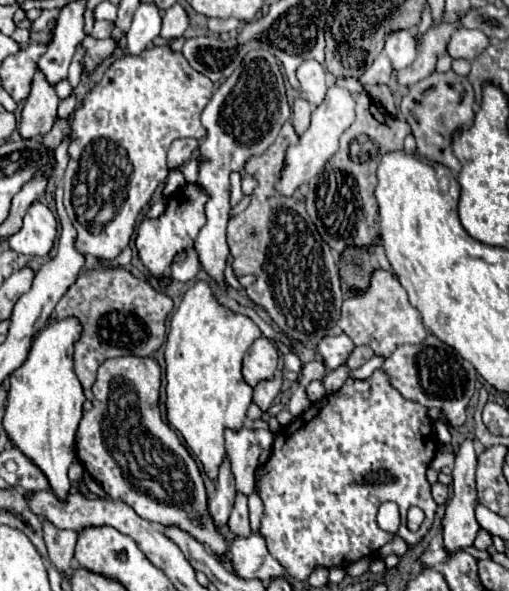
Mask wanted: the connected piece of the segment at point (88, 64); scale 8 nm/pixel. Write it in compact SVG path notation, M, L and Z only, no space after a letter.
M86 34L80 46L84 46L84 50L86 50L86 54L84 54L84 58L82 58L82 72L90 74L90 72L96 70L106 58L110 58L110 56L114 54L114 50L116 50L116 46L118 46L118 40L114 40L112 36L104 38L104 40L96 40L96 38L92 38L90 34Z

